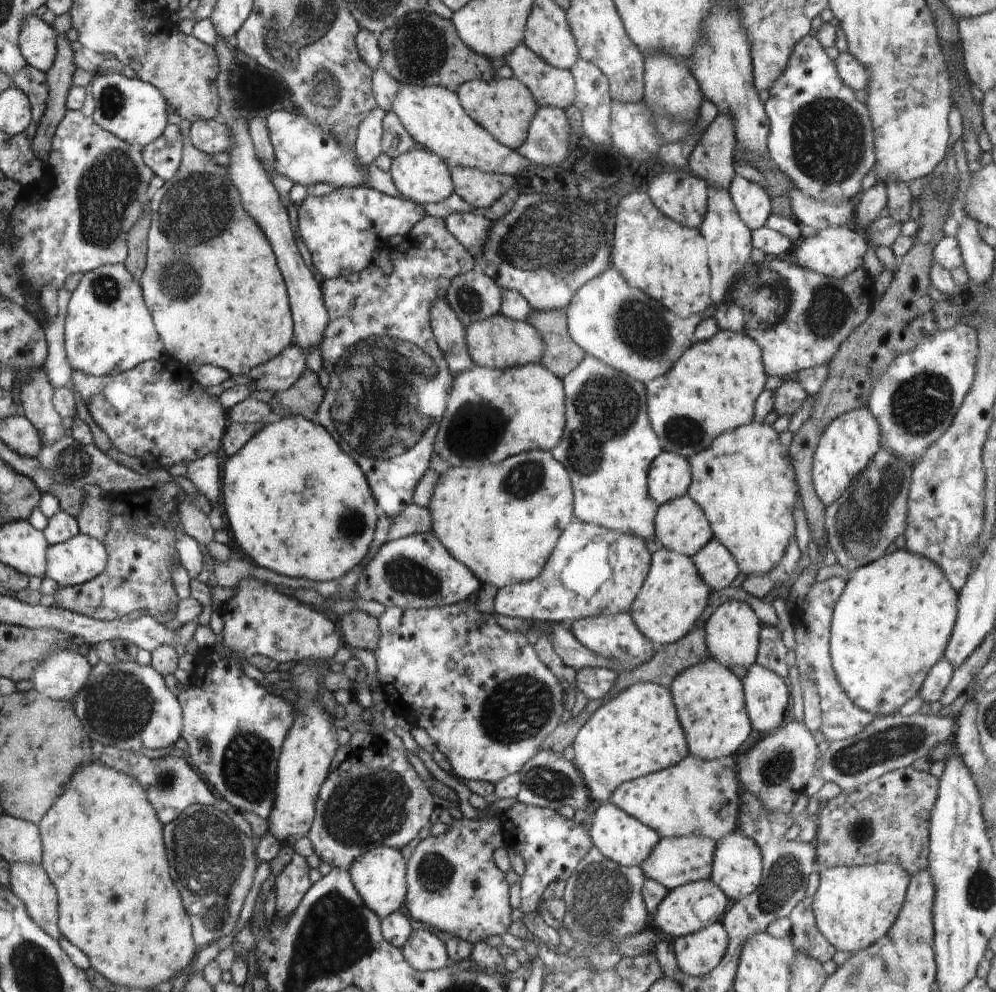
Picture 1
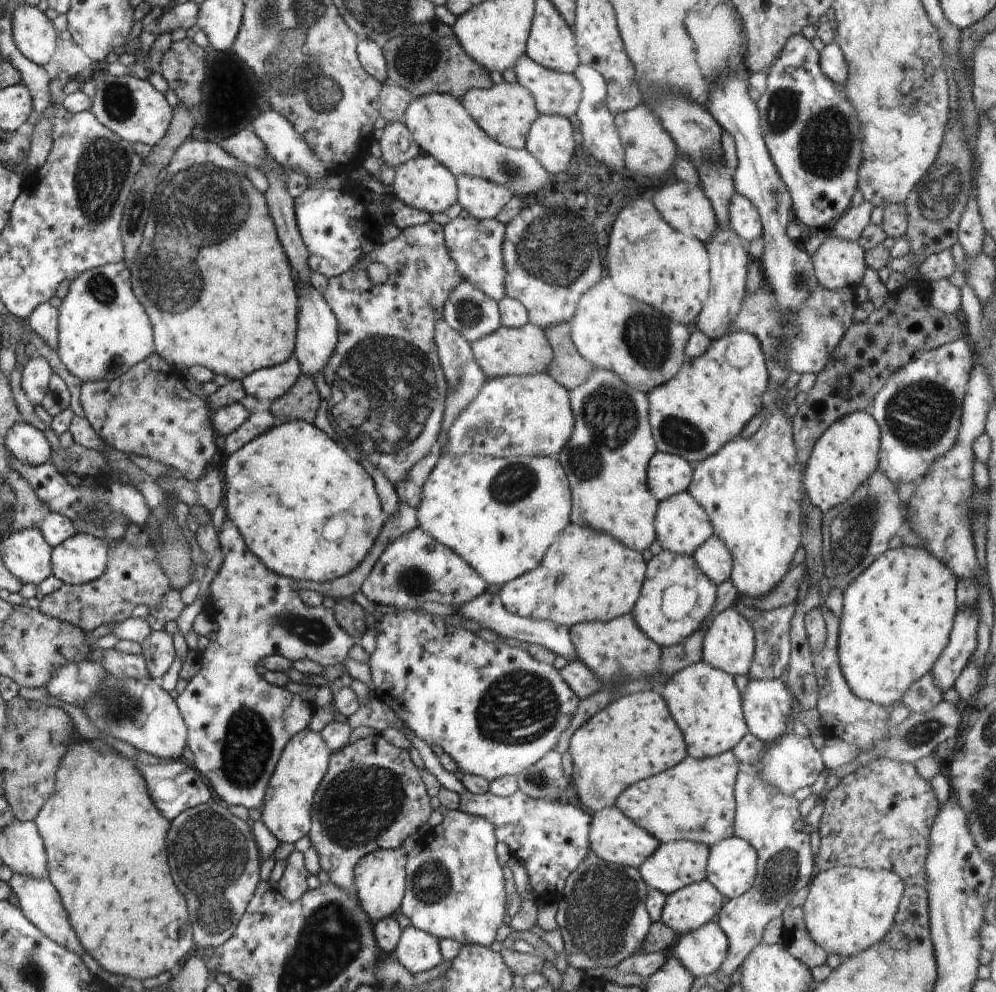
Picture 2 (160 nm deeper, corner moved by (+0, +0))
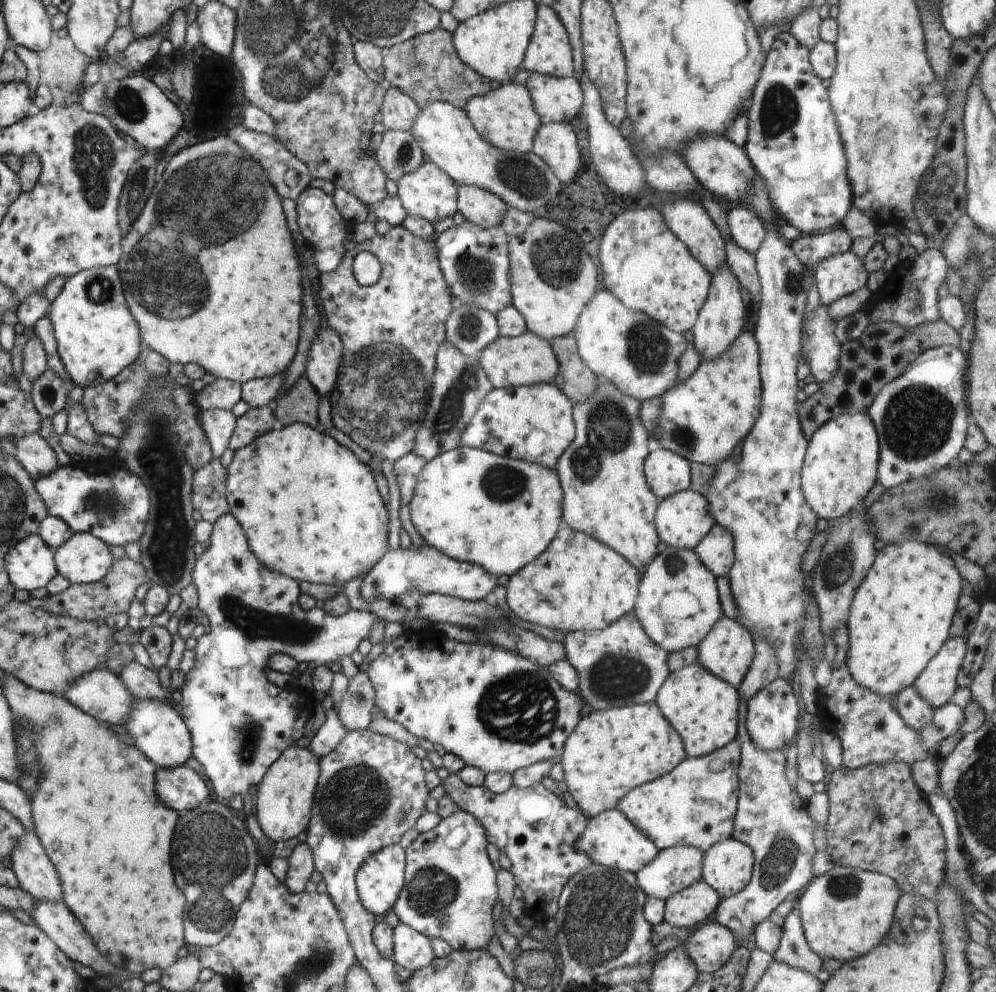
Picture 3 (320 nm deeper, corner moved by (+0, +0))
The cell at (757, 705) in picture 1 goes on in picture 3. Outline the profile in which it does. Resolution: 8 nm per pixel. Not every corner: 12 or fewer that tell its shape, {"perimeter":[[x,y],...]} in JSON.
{"perimeter":[[776,678],[747,702],[760,750],[785,751],[799,728],[792,685]]}

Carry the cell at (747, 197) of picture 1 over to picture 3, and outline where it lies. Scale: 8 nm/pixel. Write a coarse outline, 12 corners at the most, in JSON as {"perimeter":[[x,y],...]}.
{"perimeter":[[734,206],[727,218],[731,238],[755,255],[766,234],[750,206]]}

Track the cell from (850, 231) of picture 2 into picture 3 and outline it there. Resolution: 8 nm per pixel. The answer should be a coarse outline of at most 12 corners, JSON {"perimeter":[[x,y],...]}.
{"perimeter":[[840,225],[824,233],[802,234],[790,246],[814,271],[824,259],[850,251]]}

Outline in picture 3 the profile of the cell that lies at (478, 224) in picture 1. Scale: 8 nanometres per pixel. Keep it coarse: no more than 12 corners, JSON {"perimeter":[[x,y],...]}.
{"perimeter":[[501,225],[438,234],[453,298],[493,315],[512,306]]}

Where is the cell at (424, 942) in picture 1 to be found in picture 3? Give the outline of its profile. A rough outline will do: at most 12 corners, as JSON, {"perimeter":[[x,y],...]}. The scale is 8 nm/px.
{"perimeter":[[404,923],[393,928],[392,959],[414,972],[434,957],[431,939]]}

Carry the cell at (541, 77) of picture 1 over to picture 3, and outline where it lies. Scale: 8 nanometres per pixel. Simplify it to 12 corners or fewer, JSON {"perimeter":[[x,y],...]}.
{"perimeter":[[530,73],[525,84],[542,123],[580,115],[574,77]]}

